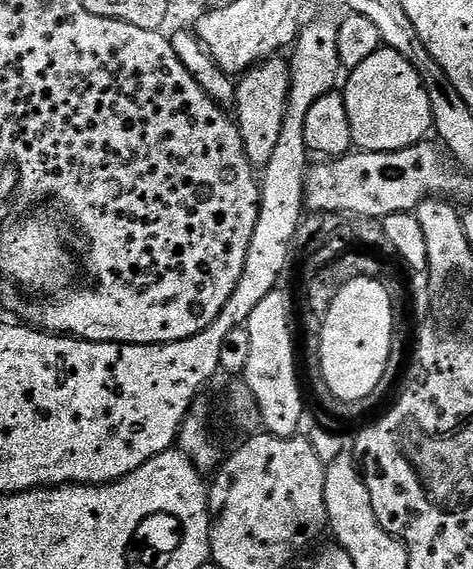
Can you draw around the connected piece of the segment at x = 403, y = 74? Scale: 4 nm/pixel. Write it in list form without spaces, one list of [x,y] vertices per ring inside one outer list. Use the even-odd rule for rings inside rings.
[[[388,48],[375,51],[359,68],[348,71],[349,79],[345,82],[343,93],[347,120],[351,124],[353,146],[361,152],[391,152],[413,146],[417,142],[426,141],[427,135],[433,130],[433,117],[431,116],[431,100],[427,100],[427,88],[423,88],[423,80],[415,68],[399,52]]]

